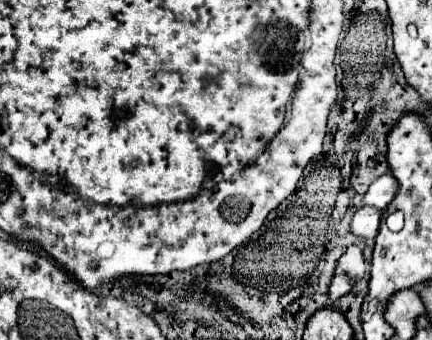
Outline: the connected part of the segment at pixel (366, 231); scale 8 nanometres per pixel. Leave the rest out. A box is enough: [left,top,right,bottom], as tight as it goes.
[352,207,382,241]

